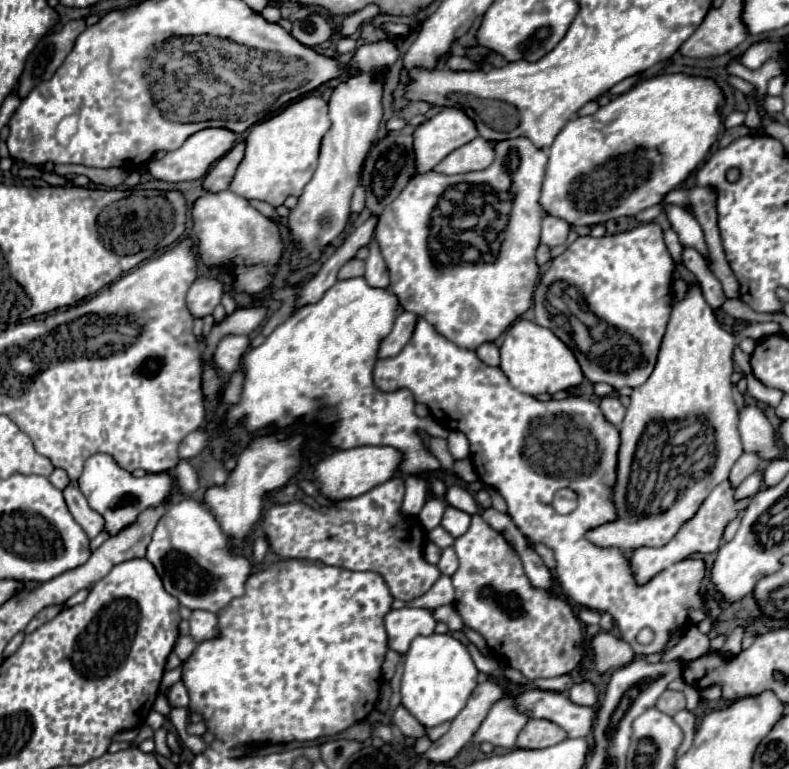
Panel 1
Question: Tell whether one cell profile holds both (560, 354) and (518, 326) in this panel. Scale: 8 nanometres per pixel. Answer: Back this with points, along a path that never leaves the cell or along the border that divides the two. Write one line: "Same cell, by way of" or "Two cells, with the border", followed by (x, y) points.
Same cell, by way of (555, 348)

